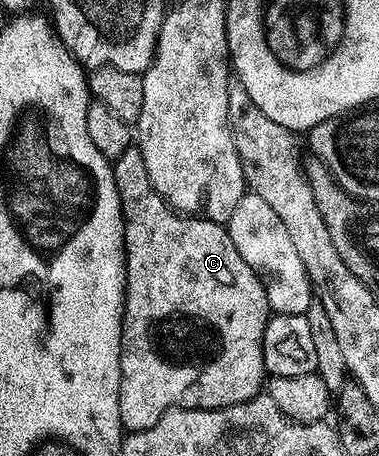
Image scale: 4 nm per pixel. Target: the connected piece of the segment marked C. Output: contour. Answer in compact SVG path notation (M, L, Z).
M132 145L113 160L115 172L115 188L119 194L119 205L123 210L123 258L125 260L125 294L123 296L123 336L121 337L121 381L119 382L119 412L124 428L128 432L144 431L157 425L164 413L176 409L194 409L212 411L218 407L232 407L238 403L249 401L260 394L265 387L263 370L263 333L269 318L269 308L265 289L261 281L241 261L241 253L237 253L237 245L229 237L226 226L214 223L212 219L196 219L180 215L171 210L164 199L153 189L149 181L149 173L145 169L145 157L141 157L138 146Z

